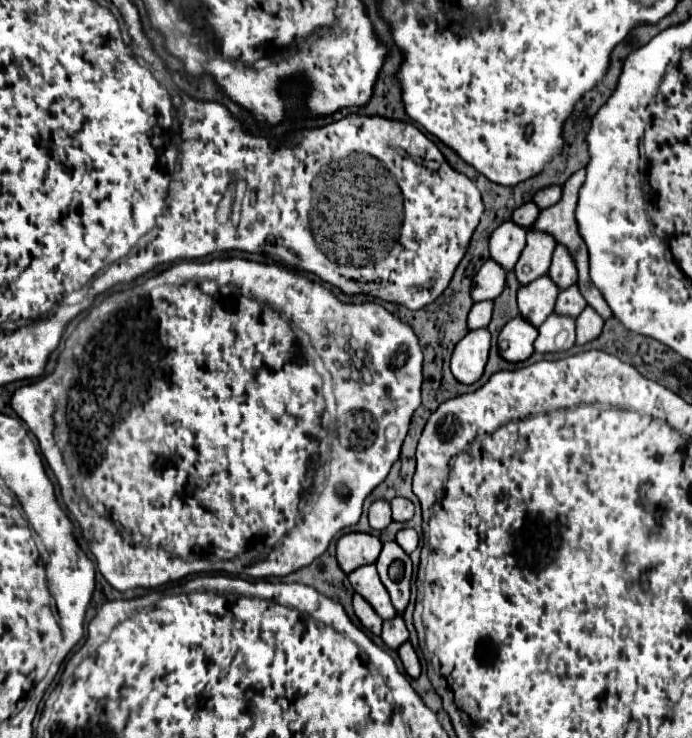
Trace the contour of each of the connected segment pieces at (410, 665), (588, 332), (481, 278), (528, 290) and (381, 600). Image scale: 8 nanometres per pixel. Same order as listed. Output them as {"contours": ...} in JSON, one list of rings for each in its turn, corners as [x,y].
{"contours":[[[[404,642],[400,648],[398,648],[398,654],[400,654],[400,660],[402,660],[402,666],[406,670],[406,674],[410,678],[418,678],[420,676],[420,660],[412,648],[410,642]]],[[[584,308],[582,314],[576,318],[576,344],[588,344],[590,340],[596,340],[602,332],[604,320],[594,312],[594,308]]],[[[486,260],[478,274],[474,276],[474,286],[472,286],[472,300],[474,302],[484,302],[484,300],[494,300],[500,296],[506,284],[506,270],[494,264],[492,260]]],[[[542,276],[528,286],[520,286],[518,290],[520,316],[526,322],[534,324],[534,328],[538,328],[546,320],[546,316],[554,312],[558,292],[560,292],[558,286],[548,276]]],[[[374,564],[354,570],[348,576],[348,580],[350,580],[354,592],[358,592],[362,598],[366,598],[366,602],[370,602],[370,606],[378,612],[378,616],[382,616],[382,620],[390,620],[396,616],[394,606],[390,604],[390,596],[386,592],[386,588],[380,584]]]]}

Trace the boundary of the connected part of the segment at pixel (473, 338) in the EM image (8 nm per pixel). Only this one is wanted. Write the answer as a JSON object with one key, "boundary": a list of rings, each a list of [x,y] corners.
{"boundary":[[[468,332],[454,348],[450,370],[462,384],[474,384],[480,380],[490,350],[490,332]]]}

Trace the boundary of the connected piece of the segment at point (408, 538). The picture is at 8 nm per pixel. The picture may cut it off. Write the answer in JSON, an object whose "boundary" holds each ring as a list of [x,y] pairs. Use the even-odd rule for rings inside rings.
{"boundary":[[[402,528],[398,534],[396,534],[396,542],[400,544],[400,548],[406,552],[406,554],[412,554],[418,546],[418,534],[416,530],[412,528]]]}

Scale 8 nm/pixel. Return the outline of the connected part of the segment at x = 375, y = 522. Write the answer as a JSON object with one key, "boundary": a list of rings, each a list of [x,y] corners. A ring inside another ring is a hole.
{"boundary":[[[376,500],[368,510],[368,522],[374,530],[384,530],[392,522],[390,504],[386,500]]]}

